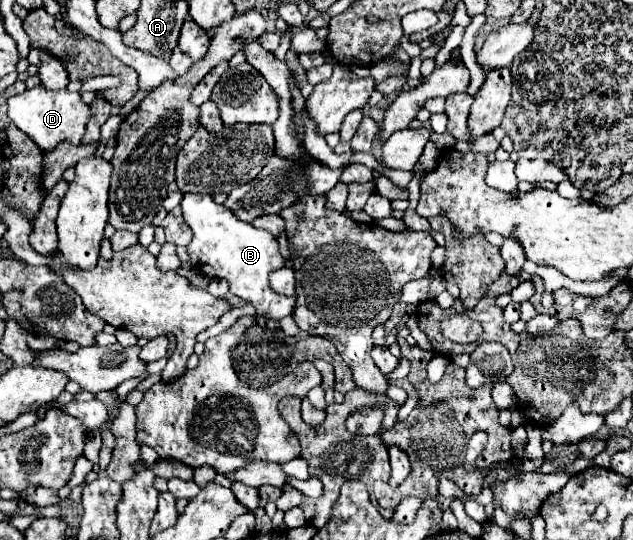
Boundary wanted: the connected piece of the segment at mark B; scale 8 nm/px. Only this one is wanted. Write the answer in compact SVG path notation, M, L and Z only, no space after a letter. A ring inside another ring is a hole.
M207 193L183 195L181 209L185 223L193 231L193 239L187 245L191 269L207 277L225 279L233 295L247 299L257 309L257 317L281 319L293 313L295 297L281 295L269 287L269 273L283 267L282 262L285 262L279 253L278 242L271 237L271 233L255 229L251 223L239 221L229 209L217 205Z

